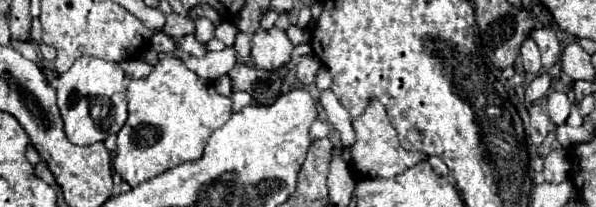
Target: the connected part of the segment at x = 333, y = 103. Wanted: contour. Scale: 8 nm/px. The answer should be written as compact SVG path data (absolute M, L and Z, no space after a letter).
M331 89L321 91L319 95L319 103L327 115L327 121L333 129L339 131L341 135L341 143L343 143L343 159L347 163L351 163L351 155L349 155L349 147L351 143L355 143L355 133L353 133L353 125L351 125L351 117L349 111L339 103L339 99L333 95Z

